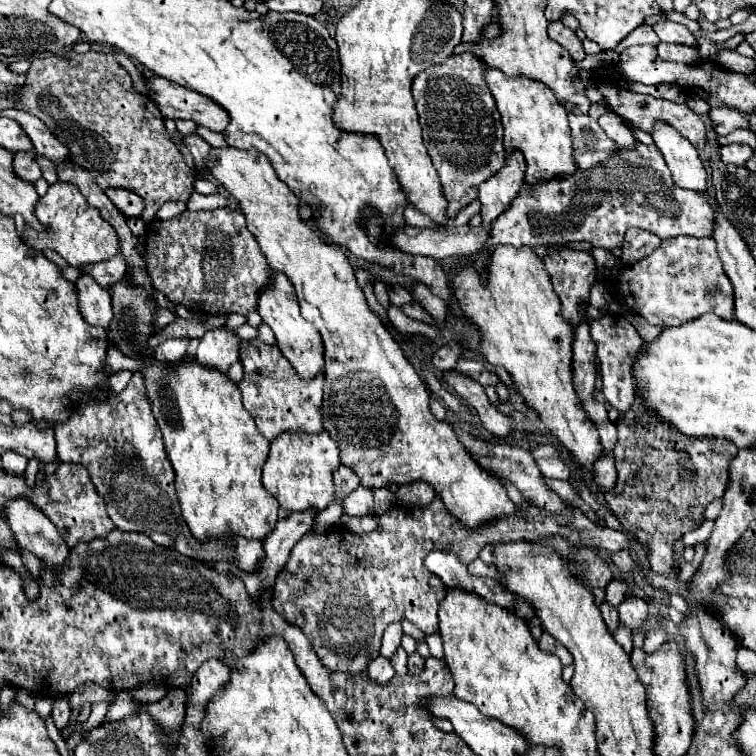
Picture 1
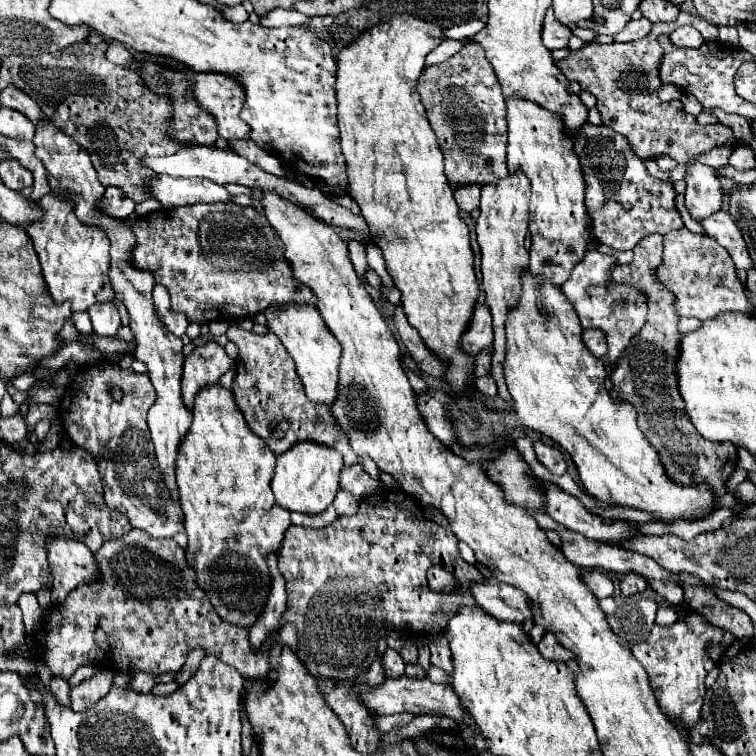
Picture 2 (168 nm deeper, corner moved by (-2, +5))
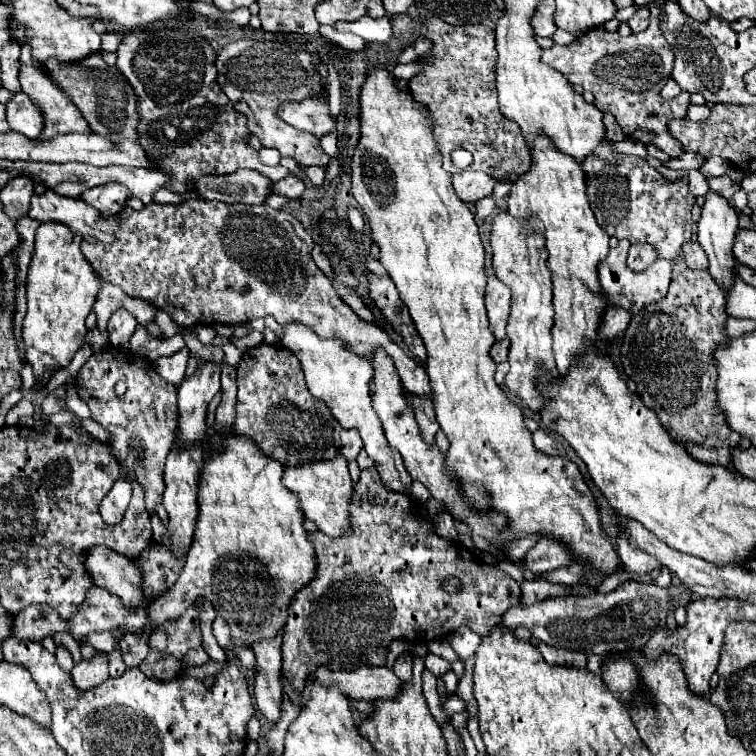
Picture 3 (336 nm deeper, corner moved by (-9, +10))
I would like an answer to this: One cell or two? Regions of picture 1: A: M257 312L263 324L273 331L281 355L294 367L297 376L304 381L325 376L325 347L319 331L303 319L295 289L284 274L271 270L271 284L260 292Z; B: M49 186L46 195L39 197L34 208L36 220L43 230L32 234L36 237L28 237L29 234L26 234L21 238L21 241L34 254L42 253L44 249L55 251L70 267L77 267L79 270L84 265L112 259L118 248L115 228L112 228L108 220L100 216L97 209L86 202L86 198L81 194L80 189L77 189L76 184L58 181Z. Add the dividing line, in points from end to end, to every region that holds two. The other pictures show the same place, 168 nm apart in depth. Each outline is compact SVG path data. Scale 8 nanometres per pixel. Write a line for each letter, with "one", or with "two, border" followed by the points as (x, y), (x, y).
A: one
B: one

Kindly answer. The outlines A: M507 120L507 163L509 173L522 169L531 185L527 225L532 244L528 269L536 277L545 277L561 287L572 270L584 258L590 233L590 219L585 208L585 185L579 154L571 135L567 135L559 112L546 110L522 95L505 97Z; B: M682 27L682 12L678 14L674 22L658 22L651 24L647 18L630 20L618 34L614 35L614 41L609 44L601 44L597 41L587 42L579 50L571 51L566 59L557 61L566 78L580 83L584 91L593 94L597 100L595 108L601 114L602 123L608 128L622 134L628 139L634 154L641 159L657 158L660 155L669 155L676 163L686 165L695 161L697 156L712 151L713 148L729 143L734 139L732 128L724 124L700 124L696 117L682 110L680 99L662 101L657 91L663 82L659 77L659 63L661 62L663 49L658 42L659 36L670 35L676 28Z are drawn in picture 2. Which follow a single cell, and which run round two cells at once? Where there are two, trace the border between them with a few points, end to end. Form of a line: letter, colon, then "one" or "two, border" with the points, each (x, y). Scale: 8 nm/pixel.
A: one
B: two, border (653, 25), (643, 37), (633, 41), (613, 42)

